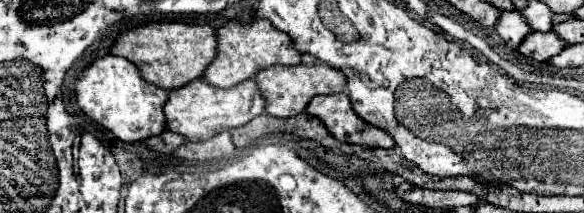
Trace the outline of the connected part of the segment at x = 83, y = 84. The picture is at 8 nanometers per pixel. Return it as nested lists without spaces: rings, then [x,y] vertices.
[[[115,55],[95,59],[75,83],[75,99],[81,111],[107,131],[115,133],[117,139],[127,143],[143,141],[147,137],[159,135],[165,129],[163,105],[167,95],[169,93],[165,89],[143,81],[131,61]]]

